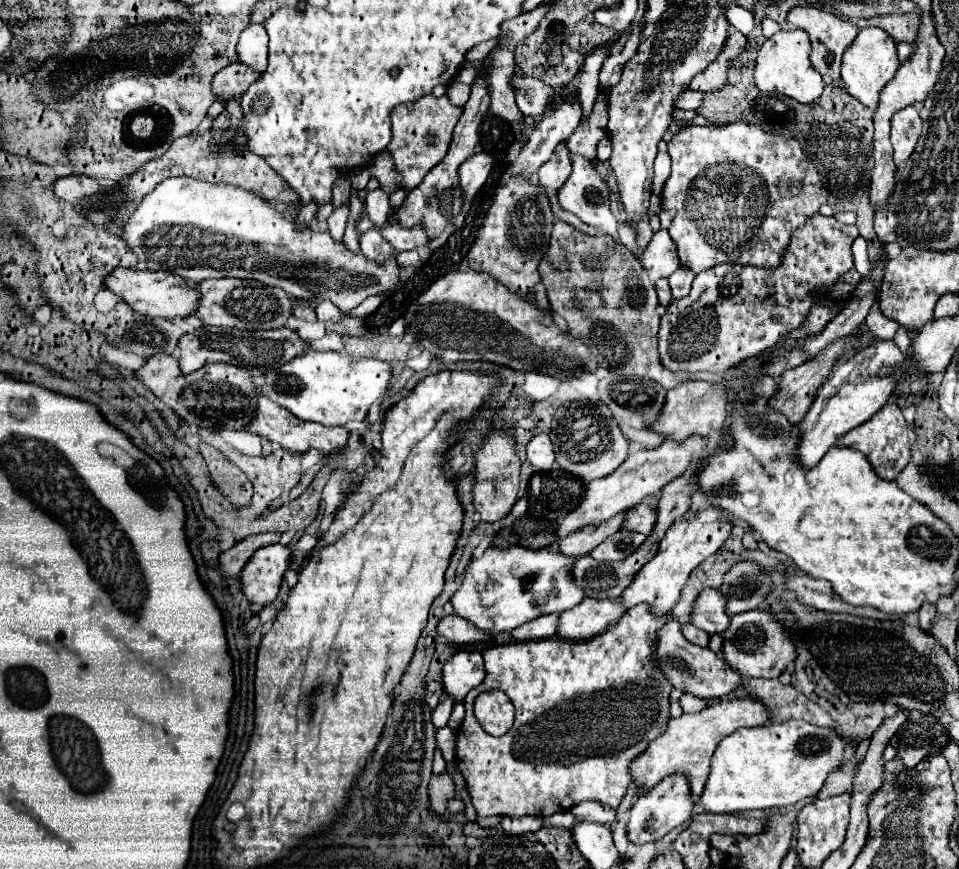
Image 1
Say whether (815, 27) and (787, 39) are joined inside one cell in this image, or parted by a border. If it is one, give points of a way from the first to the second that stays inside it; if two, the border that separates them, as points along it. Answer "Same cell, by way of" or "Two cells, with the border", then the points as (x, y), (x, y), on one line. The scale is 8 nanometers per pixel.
Two cells, with the border (787, 27), (804, 30), (809, 35), (809, 40), (811, 41), (809, 60), (813, 68), (822, 76)

